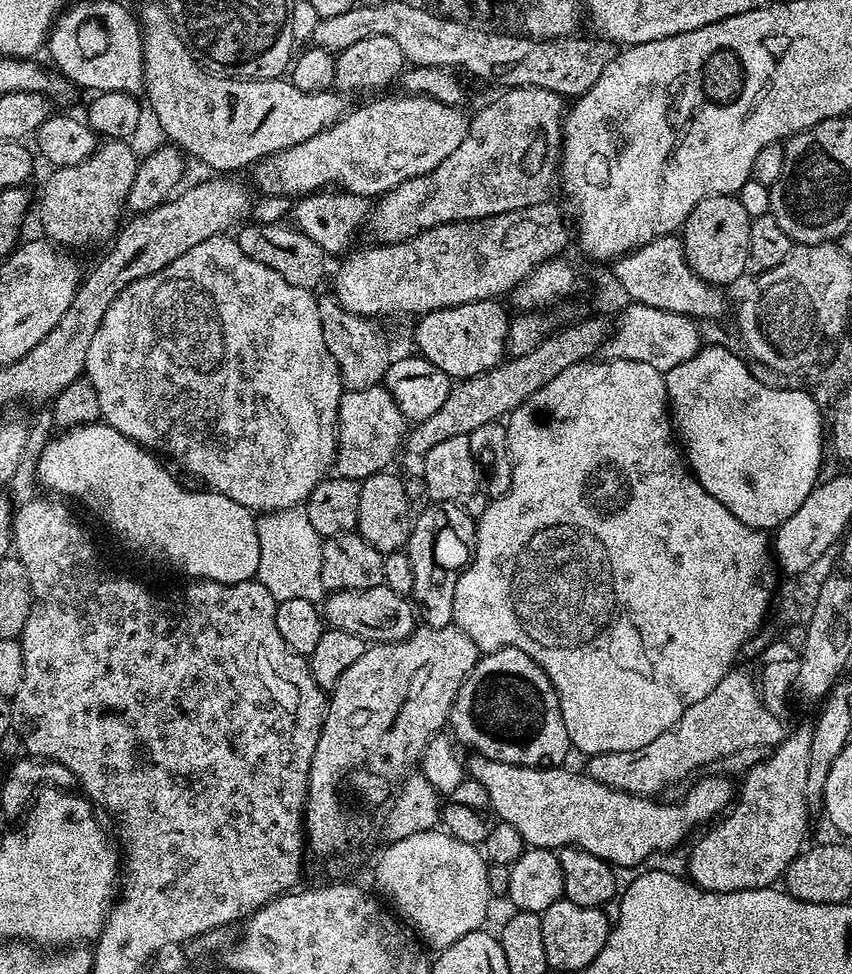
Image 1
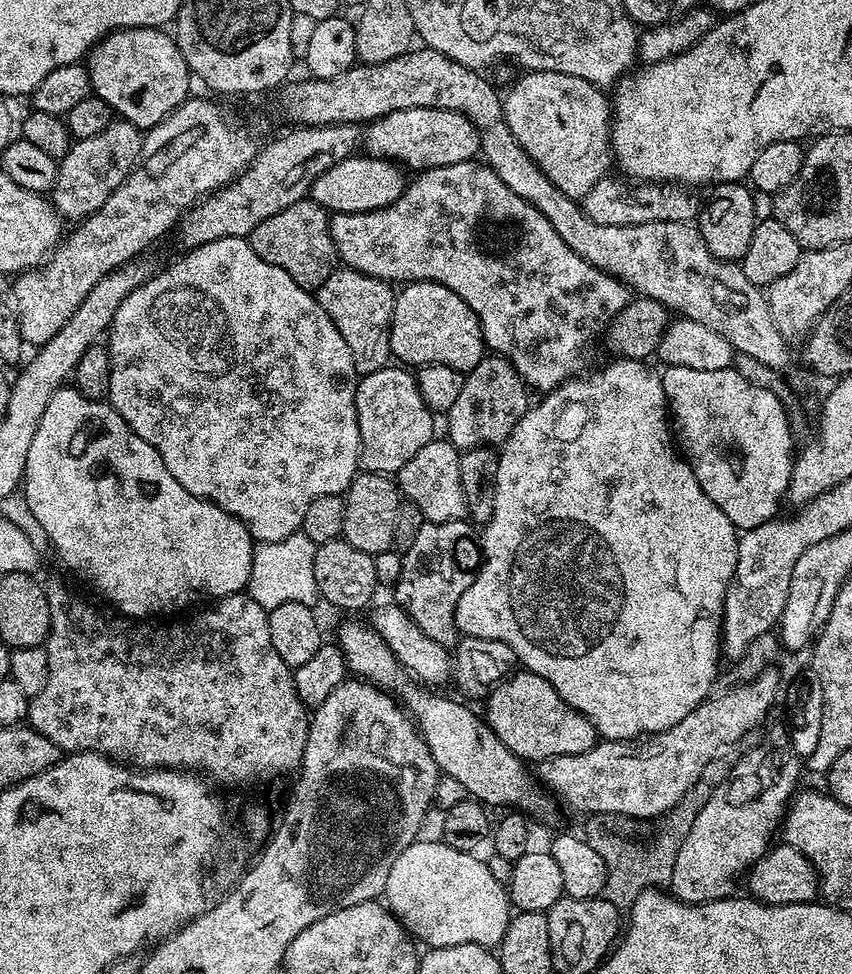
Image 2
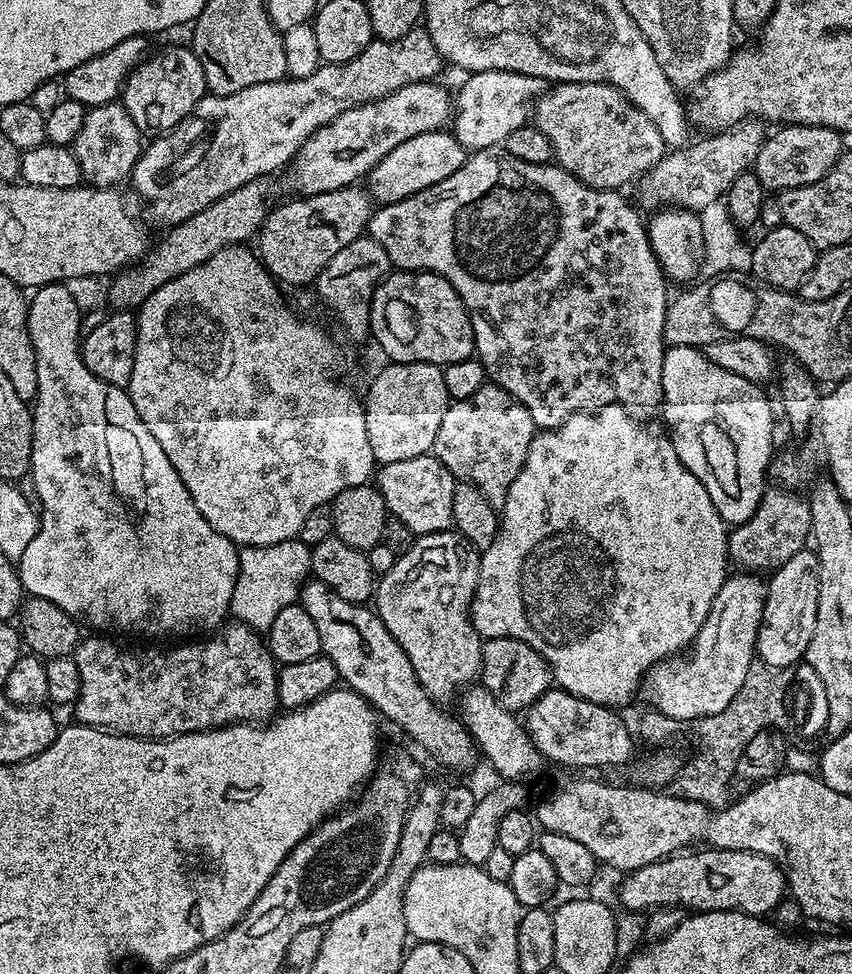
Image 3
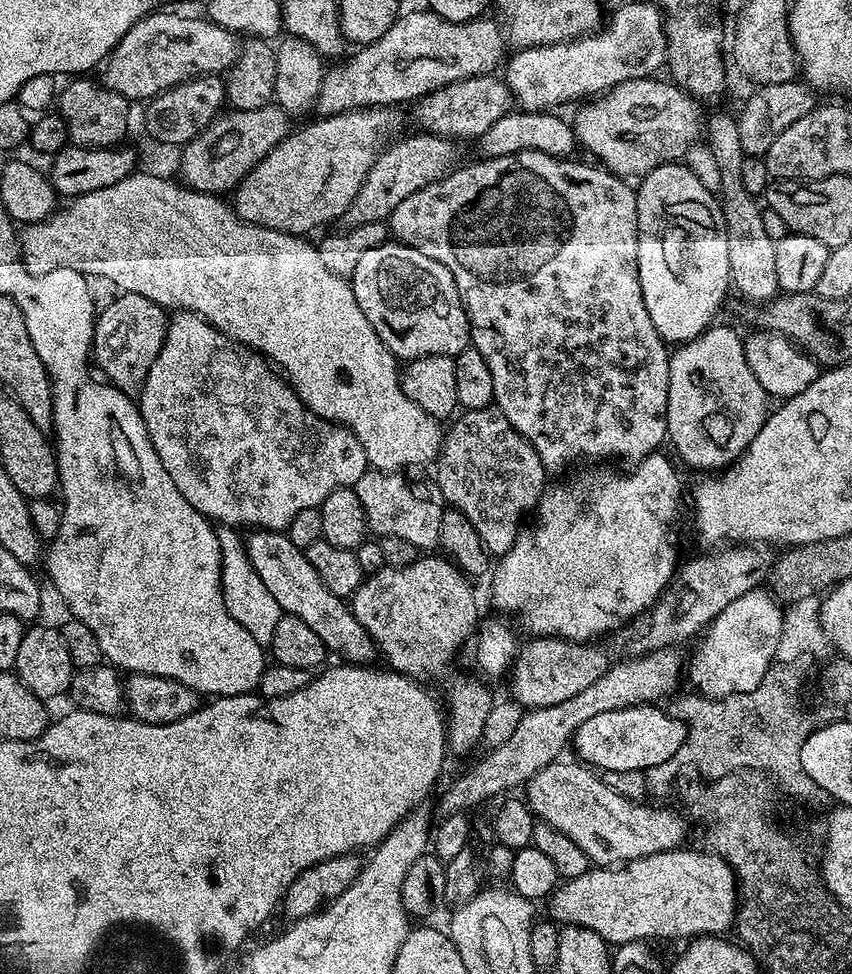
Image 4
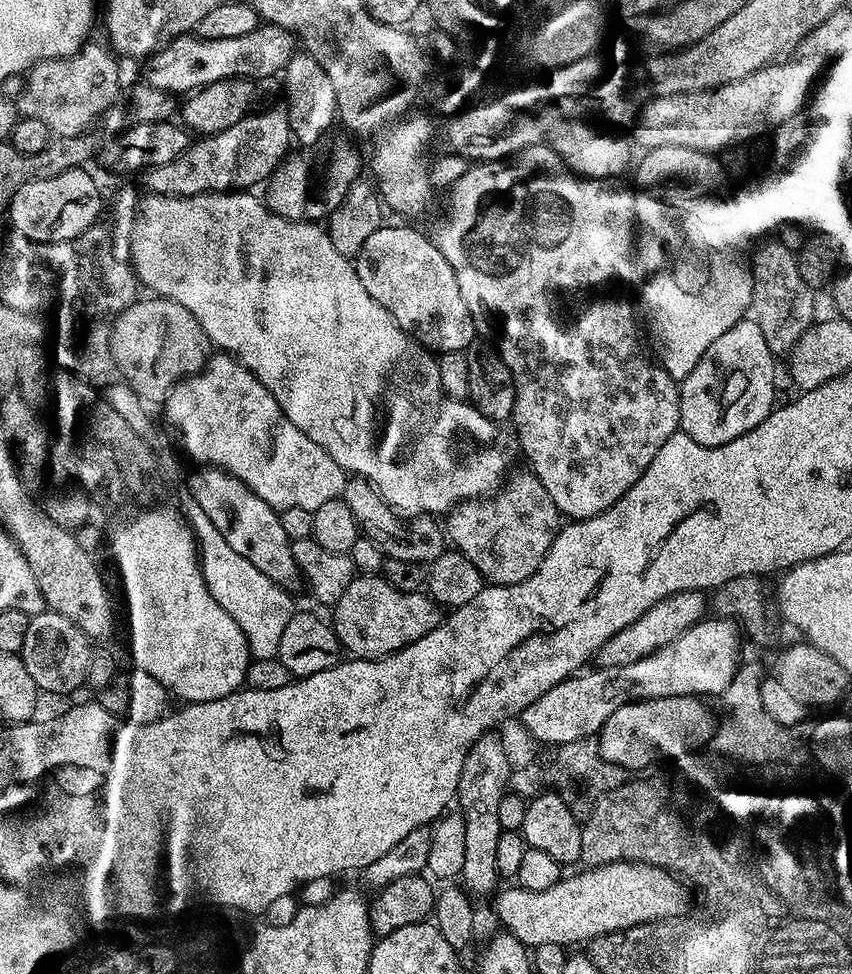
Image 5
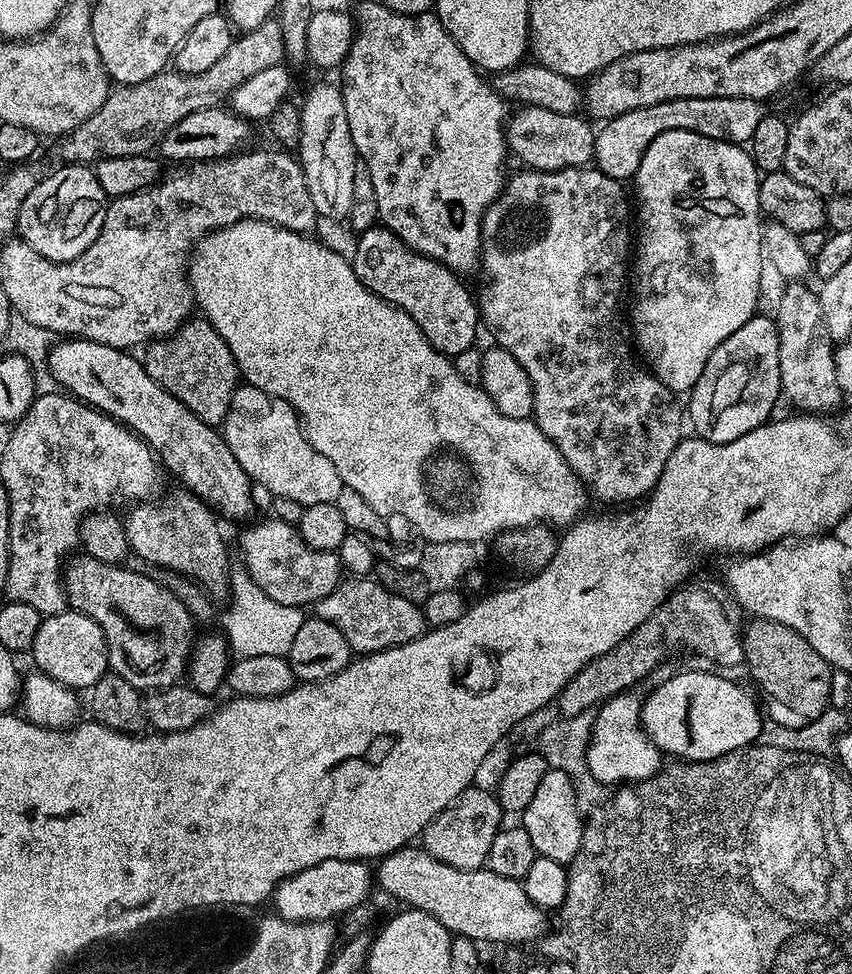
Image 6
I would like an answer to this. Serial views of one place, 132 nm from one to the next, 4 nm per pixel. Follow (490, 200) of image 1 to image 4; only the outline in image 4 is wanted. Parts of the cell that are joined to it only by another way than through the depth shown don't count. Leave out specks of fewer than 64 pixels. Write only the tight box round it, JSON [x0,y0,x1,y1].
[574,78,702,178]

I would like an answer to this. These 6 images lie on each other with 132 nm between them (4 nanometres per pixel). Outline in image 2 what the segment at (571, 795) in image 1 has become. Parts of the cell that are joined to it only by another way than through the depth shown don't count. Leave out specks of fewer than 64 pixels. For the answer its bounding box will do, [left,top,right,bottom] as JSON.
[334,620,554,817]

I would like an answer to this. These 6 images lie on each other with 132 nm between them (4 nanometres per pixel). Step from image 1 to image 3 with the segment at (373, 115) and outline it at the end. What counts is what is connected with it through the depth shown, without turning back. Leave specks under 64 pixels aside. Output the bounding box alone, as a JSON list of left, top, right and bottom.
[450,70,546,150]

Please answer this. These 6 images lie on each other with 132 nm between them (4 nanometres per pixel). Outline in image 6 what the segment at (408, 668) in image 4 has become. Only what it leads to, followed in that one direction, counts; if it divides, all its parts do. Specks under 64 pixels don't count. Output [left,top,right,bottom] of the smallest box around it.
[314,578,426,654]

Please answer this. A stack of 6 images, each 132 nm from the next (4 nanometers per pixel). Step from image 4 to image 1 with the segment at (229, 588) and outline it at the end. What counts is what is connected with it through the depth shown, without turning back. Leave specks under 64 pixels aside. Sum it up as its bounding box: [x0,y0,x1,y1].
[255,506,326,601]

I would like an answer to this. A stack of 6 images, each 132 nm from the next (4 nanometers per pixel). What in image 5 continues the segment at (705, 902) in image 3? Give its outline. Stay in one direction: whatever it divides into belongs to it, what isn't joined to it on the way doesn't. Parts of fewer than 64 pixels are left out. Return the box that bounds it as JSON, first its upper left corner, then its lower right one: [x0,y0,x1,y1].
[494,860,689,946]

